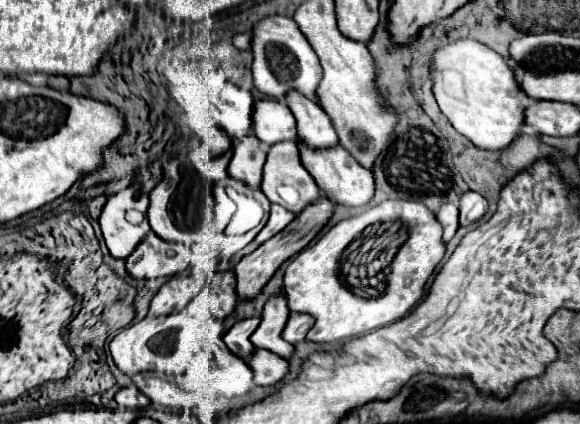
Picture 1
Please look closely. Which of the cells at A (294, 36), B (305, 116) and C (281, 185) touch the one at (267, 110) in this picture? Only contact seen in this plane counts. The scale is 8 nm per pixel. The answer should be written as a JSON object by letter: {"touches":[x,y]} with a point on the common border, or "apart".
{"A":{"touches":[274,99]},"B":{"touches":[294,119]},"C":{"touches":[281,141]}}

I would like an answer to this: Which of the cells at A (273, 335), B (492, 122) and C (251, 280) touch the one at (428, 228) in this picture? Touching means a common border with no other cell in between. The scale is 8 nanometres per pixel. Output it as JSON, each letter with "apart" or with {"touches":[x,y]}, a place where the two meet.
{"A":{"touches":[287,302]},"B":"apart","C":{"touches":[303,249]}}

